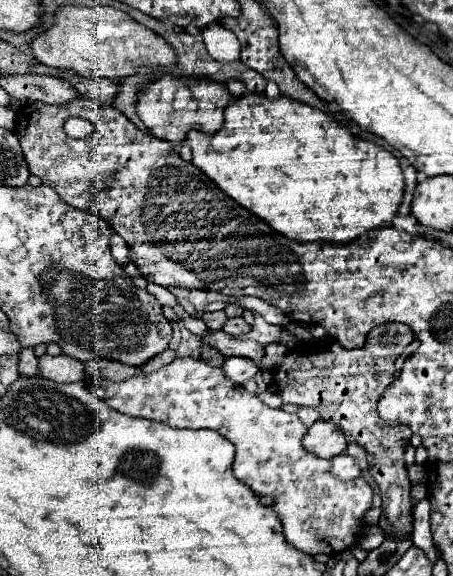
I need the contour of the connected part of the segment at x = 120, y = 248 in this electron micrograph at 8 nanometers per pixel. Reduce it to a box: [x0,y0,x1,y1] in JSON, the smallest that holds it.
[110,235,130,263]

